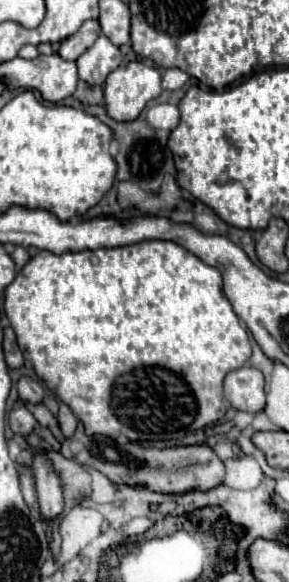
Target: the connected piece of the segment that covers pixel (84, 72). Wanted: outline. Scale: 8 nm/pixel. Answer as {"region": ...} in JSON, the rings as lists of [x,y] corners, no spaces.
{"region":[[[104,34],[76,60],[80,80],[88,84],[104,84],[106,76],[124,62],[124,54]]]}

